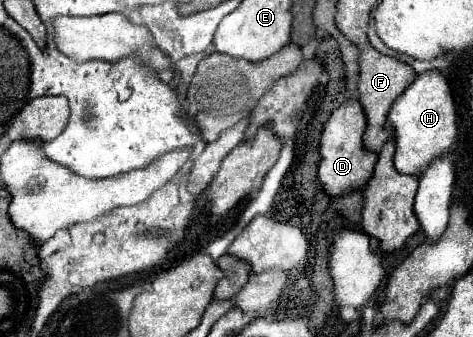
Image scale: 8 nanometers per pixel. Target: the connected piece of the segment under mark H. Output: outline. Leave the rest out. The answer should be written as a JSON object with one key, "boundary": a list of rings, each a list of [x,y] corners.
{"boundary":[[[429,71],[407,87],[407,91],[393,103],[387,127],[393,129],[395,157],[393,165],[399,173],[421,177],[421,173],[439,157],[451,151],[457,137],[457,113],[447,79],[439,71]]]}

